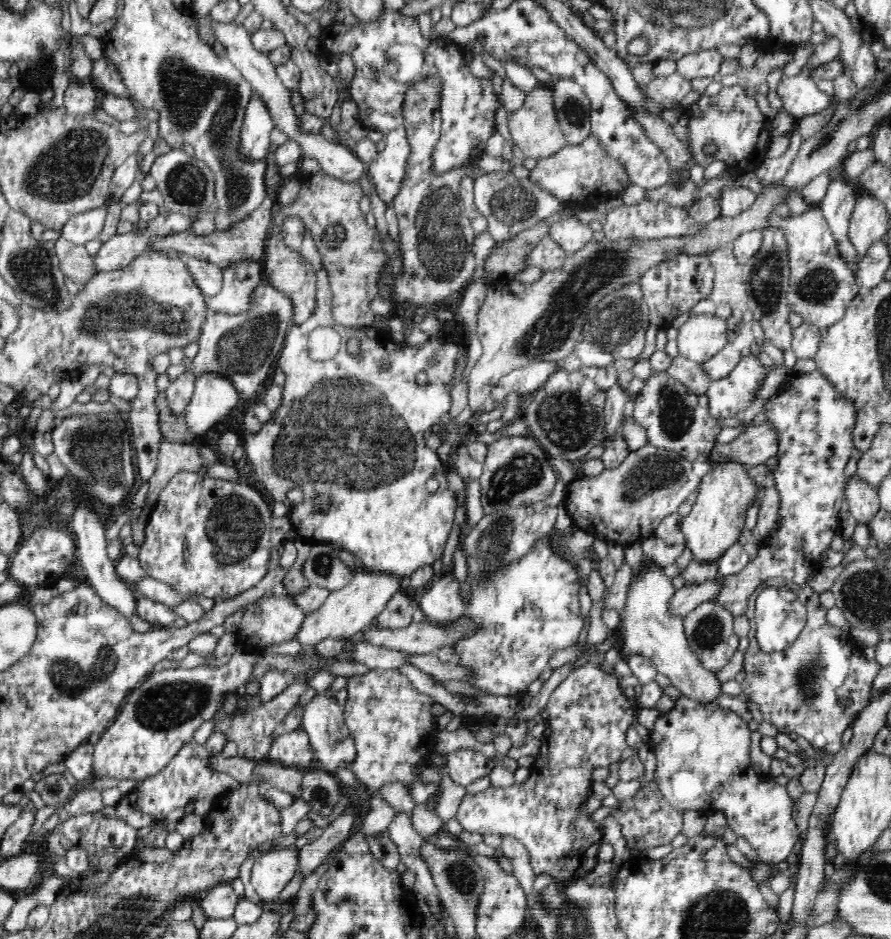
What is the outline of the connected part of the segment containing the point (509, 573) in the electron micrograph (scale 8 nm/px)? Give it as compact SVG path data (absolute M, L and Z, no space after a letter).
M551 534L544 536L535 548L526 556L520 557L515 564L503 565L502 569L496 569L494 573L486 572L482 577L470 577L472 596L470 602L464 606L460 596L460 583L455 579L454 572L450 572L434 582L420 600L420 608L426 614L428 620L436 620L441 626L450 626L458 622L460 618L468 618L477 624L477 634L466 636L454 644L454 652L458 660L472 671L473 678L467 681L474 686L480 686L481 690L496 696L510 697L520 692L527 692L526 686L530 686L539 679L540 674L549 666L556 651L576 645L580 632L584 626L584 620L580 612L579 579L577 566L572 565L562 553L554 547L554 538Z

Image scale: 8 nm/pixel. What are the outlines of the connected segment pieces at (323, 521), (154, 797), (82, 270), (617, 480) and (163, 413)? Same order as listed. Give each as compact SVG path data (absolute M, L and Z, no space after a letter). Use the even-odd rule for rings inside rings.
M292 216L286 219L282 223L282 232L284 235L285 244L299 252L304 260L308 261L314 269L316 275L316 308L310 316L302 322L302 324L295 324L290 328L288 332L284 347L280 356L277 358L277 366L281 368L284 372L286 379L282 391L282 402L281 405L271 414L270 420L267 423L262 424L258 434L253 434L249 429L246 429L245 425L240 425L238 427L239 436L241 437L241 442L245 448L244 462L248 463L248 470L254 470L254 482L260 482L267 492L272 494L272 498L275 501L280 501L288 506L287 515L291 519L292 528L297 532L299 539L313 541L316 543L326 541L330 545L335 545L346 552L352 553L352 555L360 560L366 568L370 568L370 571L380 571L390 573L390 575L404 577L412 576L416 570L432 565L436 560L443 556L443 552L452 532L452 526L454 526L454 514L456 514L456 508L458 508L458 498L456 497L456 492L452 491L448 487L448 481L446 481L446 472L450 467L450 463L442 462L438 457L436 451L429 449L424 441L424 436L426 432L431 433L434 424L439 424L439 417L442 414L446 414L446 411L450 410L451 402L451 390L454 388L453 374L456 371L456 364L460 357L460 336L452 336L448 340L434 340L434 344L428 342L424 346L397 346L395 340L391 338L388 331L384 329L379 329L373 326L370 327L340 327L332 316L331 302L332 302L332 290L330 285L330 279L326 275L327 270L324 269L322 264L322 259L319 258L319 252L315 246L313 236L310 234L308 228L299 220L296 216ZM330 326L335 327L339 334L341 335L342 344L340 346L339 352L334 358L330 360L325 360L324 362L312 360L307 351L307 336L309 332L312 332L315 328ZM351 337L358 337L361 343L361 358L354 358L350 356L347 352L348 341ZM382 361L389 362L390 366L387 371L381 369ZM418 376L426 376L426 384L422 384L422 380L418 380ZM434 476L439 481L439 487L436 492L428 492L426 490L426 480L430 480ZM290 489L301 490L303 493L303 499L300 502L292 503L286 498L287 492ZM318 495L330 495L332 499L332 504L328 510L324 512L319 512L313 504L313 500Z
M193 740L187 742L166 764L168 774L164 774L162 769L158 774L145 778L142 784L136 786L132 792L122 796L115 806L115 818L119 818L138 831L163 820L170 810L178 806L185 807L192 798L196 800L208 798L214 802L218 795L238 788L241 785L240 782L230 778L225 772L209 768L209 756L210 752L204 744L196 744Z
M60 236L55 241L55 251L61 271L76 283L82 284L84 280L90 280L90 276L98 271L94 267L94 257L86 251L84 245L76 245Z
M648 443L638 450L630 451L624 462L615 469L605 468L597 476L579 475L570 481L565 487L562 501L578 535L590 539L603 538L607 544L632 545L654 536L660 522L680 508L680 504L688 498L688 495L697 490L700 480L687 458L676 451L658 448Z
M160 392L155 398L155 405L159 412L159 426L162 438L171 443L195 443L196 436L189 432L182 414L175 415L170 409L165 392Z

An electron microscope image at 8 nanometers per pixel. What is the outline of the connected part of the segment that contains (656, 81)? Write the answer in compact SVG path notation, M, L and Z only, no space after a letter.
M673 73L668 77L655 77L641 92L645 98L662 104L664 109L675 108L691 91L691 81Z

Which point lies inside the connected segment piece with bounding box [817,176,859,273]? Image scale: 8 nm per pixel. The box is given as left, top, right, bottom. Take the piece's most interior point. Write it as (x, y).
(839, 201)

